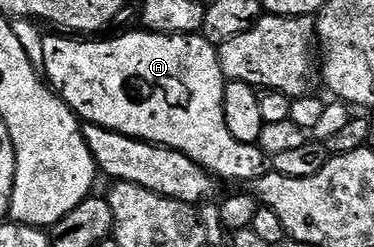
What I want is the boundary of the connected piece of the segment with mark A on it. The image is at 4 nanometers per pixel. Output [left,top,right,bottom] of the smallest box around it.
[43,30,267,182]

